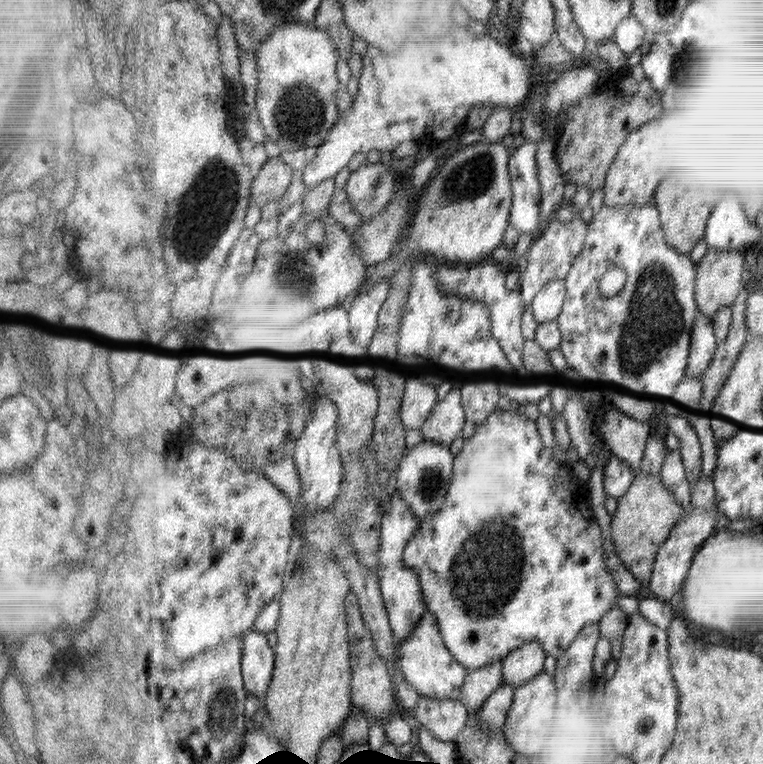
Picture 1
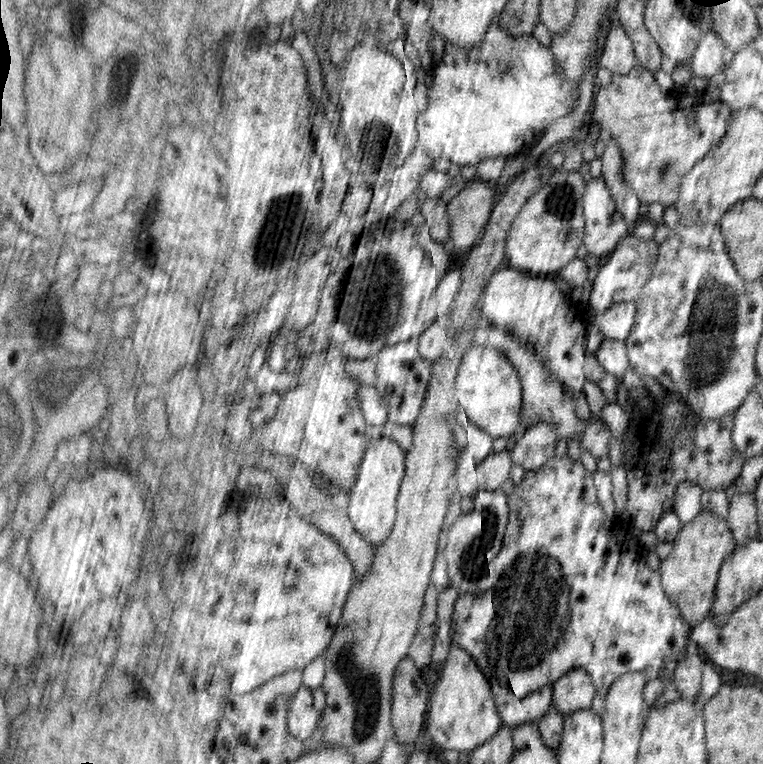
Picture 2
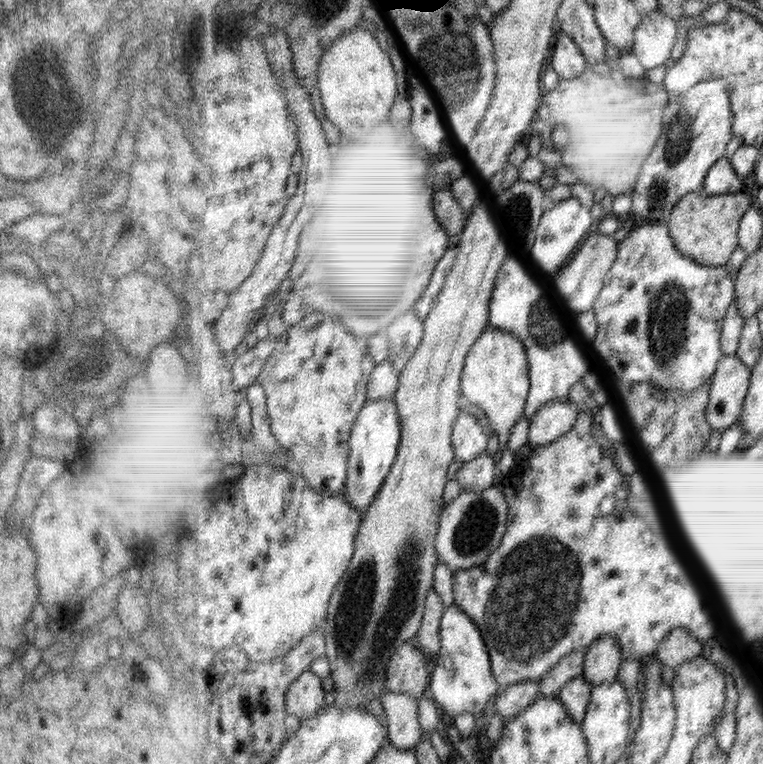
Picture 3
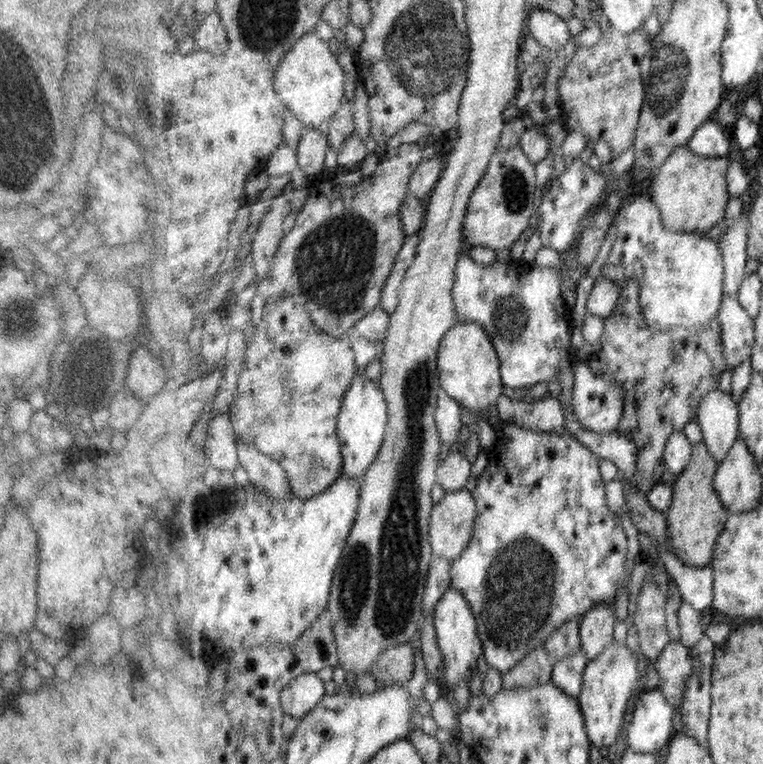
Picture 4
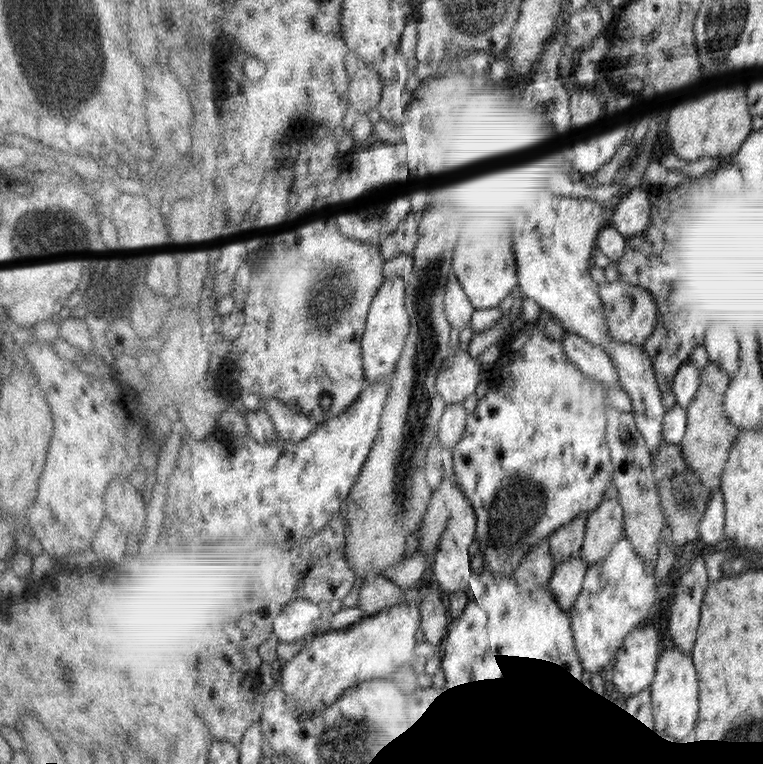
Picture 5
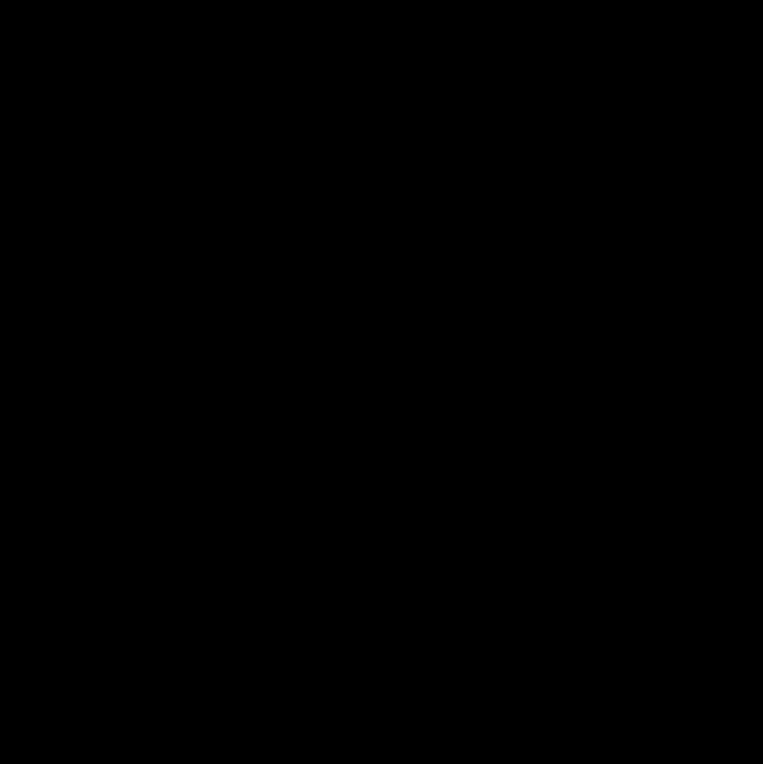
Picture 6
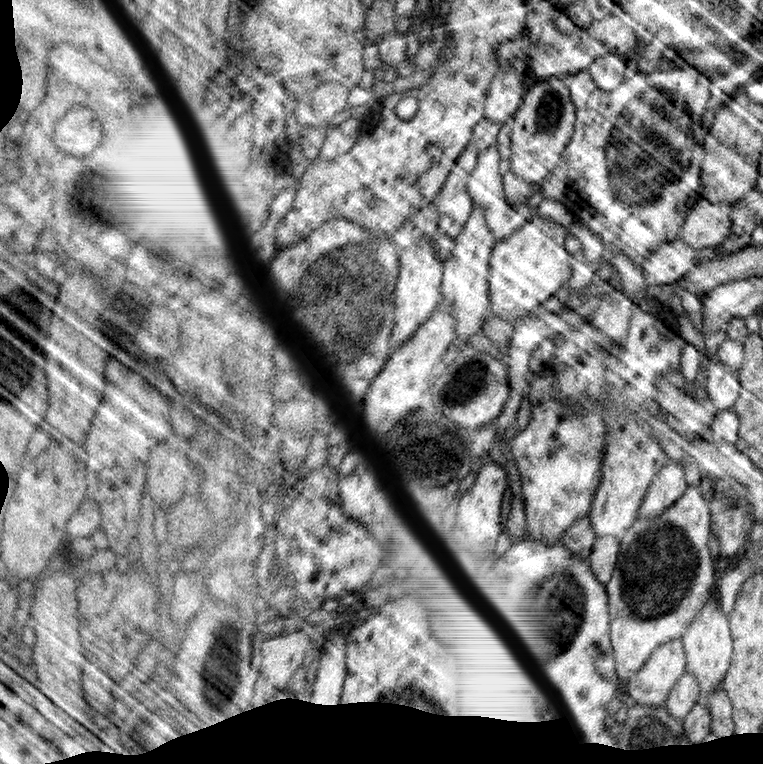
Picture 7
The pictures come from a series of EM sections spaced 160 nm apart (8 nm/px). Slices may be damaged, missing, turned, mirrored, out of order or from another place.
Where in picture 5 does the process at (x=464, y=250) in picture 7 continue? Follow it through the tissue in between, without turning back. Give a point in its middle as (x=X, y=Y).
(x=460, y=309)

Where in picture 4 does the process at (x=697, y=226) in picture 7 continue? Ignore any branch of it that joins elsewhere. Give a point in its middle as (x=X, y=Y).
(x=606, y=295)

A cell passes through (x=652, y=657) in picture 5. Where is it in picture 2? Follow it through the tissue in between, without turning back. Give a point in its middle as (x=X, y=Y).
(x=623, y=717)

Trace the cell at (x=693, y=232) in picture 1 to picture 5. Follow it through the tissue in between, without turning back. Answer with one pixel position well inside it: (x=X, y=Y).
(x=713, y=115)

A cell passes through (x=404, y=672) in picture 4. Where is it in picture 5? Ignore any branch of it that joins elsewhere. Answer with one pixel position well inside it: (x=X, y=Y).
(x=380, y=593)

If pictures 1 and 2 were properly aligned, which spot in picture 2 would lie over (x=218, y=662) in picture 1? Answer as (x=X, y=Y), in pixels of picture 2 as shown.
(x=262, y=717)

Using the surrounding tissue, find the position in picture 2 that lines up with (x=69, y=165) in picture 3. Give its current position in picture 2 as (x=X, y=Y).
(x=99, y=163)

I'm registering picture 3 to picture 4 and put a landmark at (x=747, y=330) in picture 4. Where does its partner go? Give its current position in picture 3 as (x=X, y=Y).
(x=749, y=366)

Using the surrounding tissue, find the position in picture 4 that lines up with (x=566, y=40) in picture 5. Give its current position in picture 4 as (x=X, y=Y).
(x=520, y=84)

